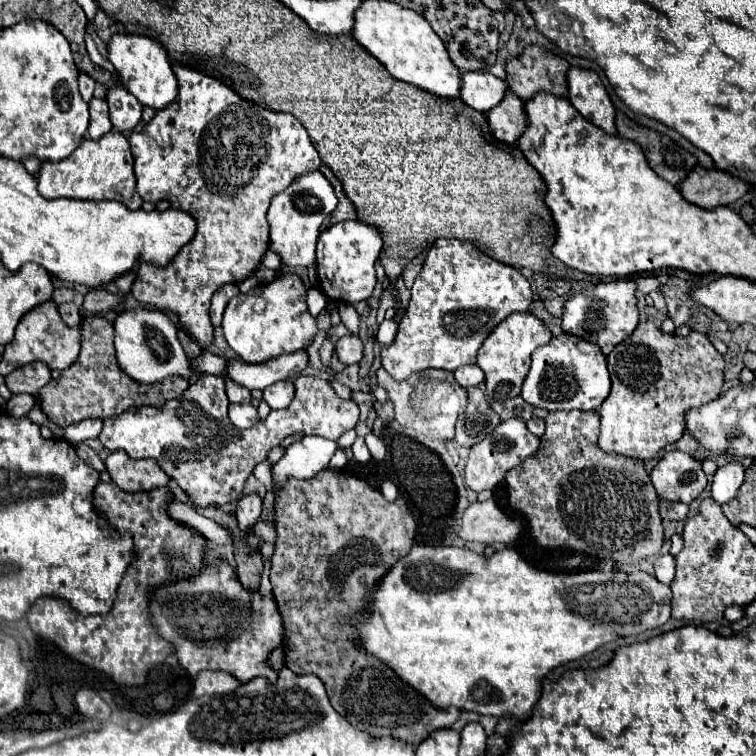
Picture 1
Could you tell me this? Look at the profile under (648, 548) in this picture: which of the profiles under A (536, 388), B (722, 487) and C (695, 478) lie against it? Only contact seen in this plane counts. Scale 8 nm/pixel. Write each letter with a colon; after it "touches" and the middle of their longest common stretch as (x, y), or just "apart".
A: touches (574, 409)
B: apart
C: touches (654, 487)

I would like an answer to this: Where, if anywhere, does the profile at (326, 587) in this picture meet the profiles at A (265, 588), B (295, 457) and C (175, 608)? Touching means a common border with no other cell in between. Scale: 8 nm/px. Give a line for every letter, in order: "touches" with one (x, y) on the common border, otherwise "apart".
A: touches (270, 578)
B: touches (302, 479)
C: touches (281, 618)

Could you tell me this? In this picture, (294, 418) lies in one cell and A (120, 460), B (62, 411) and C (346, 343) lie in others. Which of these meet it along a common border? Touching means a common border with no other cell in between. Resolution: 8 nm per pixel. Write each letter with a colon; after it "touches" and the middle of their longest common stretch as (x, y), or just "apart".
A: touches (144, 458)
B: touches (151, 405)
C: apart

